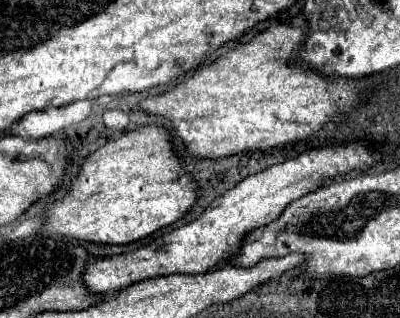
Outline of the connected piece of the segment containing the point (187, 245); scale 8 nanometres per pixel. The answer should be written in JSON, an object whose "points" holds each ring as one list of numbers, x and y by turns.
{"points":[[367,143,310,148,295,159,283,161,279,165,271,165,261,173,249,175,233,189,217,197,195,221,177,227,173,231,167,231,161,237,161,241,145,245,133,253,89,261,83,271,83,285,91,295,99,297,99,295,117,293,133,283,151,277,173,275,173,273,179,275,207,273,209,269,221,265,233,251,239,249,239,243,247,231,271,223,275,217,281,215,281,211,289,203,293,203,301,195,315,191,319,185,323,185,325,179,333,179,335,175,347,171,361,171,363,167,373,165,377,159,379,157,367,147]]}

